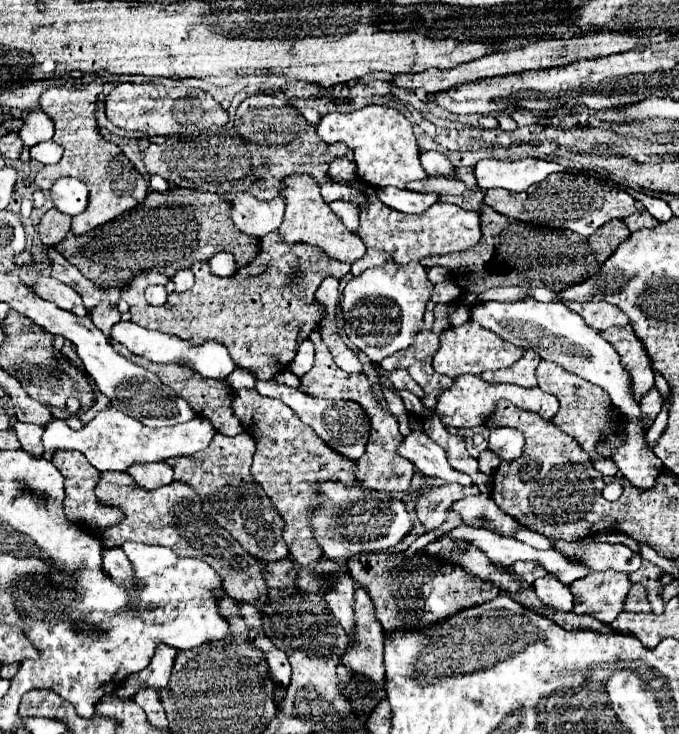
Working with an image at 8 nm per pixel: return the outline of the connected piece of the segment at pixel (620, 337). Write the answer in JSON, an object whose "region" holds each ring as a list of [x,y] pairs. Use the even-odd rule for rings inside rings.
{"region":[[[629,325],[611,327],[611,329],[603,331],[601,337],[605,341],[609,341],[615,347],[615,351],[619,353],[621,365],[629,371],[629,377],[631,377],[633,399],[641,401],[641,397],[655,387],[651,361],[649,361],[649,355],[645,353],[643,343],[635,337],[635,333]]]}

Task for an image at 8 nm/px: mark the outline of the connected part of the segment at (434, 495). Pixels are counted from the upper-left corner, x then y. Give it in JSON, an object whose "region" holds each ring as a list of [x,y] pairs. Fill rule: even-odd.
{"region":[[[447,483],[441,487],[427,487],[421,491],[421,497],[417,501],[417,519],[429,527],[429,529],[437,529],[443,525],[447,509],[469,495],[477,495],[479,487],[471,485],[471,487],[463,487],[459,483]]]}

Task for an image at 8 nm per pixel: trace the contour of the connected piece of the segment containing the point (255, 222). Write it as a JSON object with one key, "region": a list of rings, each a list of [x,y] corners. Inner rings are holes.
{"region":[[[249,193],[223,195],[223,201],[231,205],[231,221],[235,227],[253,237],[265,237],[271,231],[279,229],[283,221],[283,199],[261,201]]]}

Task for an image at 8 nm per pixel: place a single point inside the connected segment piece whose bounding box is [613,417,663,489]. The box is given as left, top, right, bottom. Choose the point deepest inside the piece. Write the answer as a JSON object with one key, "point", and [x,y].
{"point":[641,467]}

